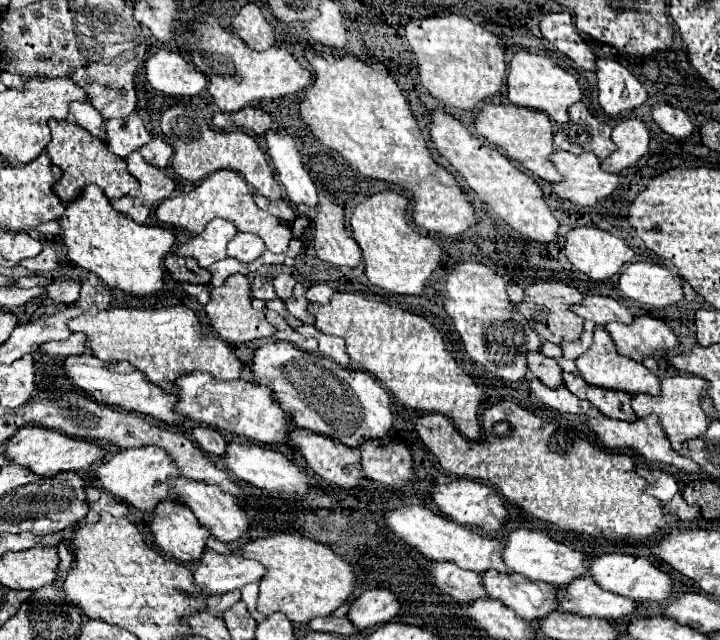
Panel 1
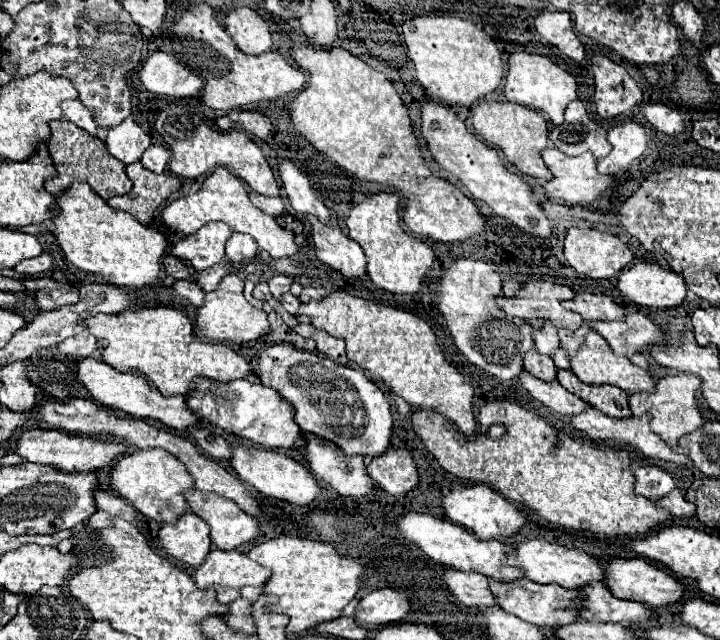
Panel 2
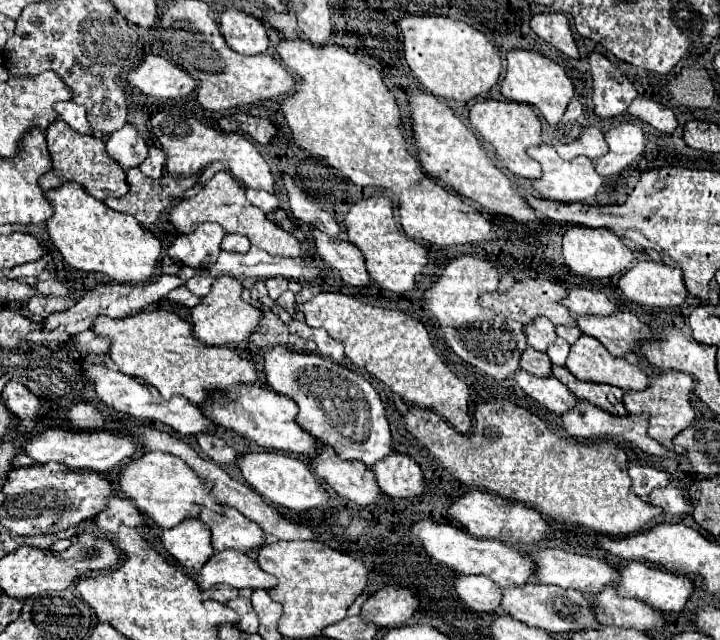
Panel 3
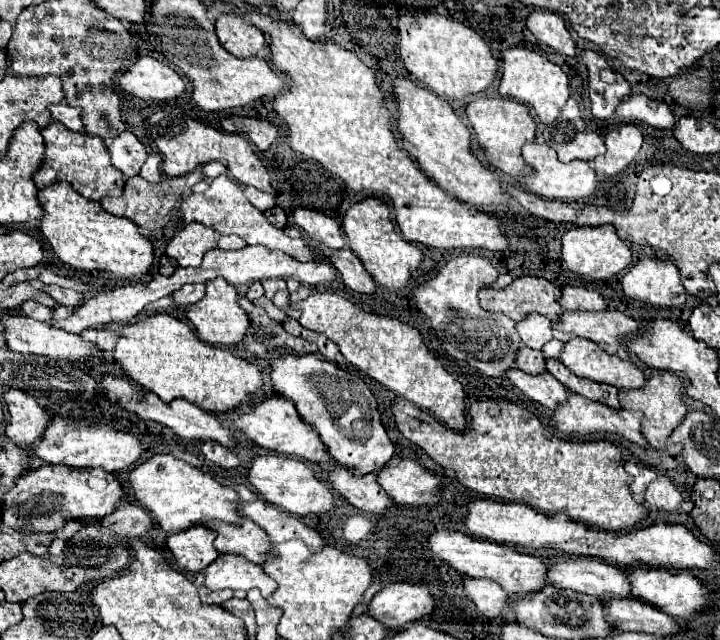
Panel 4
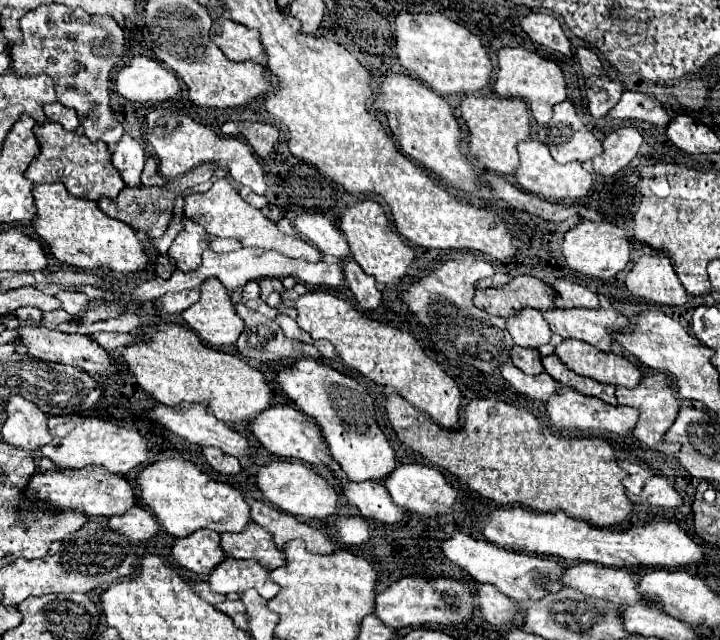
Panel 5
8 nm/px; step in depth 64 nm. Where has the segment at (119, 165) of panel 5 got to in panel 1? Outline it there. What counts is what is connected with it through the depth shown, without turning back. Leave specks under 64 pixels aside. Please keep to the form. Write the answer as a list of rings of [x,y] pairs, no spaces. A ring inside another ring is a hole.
[[[136,112],[122,120],[108,120],[106,122],[106,144],[112,154],[120,158],[128,158],[128,154],[140,150],[152,136],[144,128],[144,122],[138,118]]]

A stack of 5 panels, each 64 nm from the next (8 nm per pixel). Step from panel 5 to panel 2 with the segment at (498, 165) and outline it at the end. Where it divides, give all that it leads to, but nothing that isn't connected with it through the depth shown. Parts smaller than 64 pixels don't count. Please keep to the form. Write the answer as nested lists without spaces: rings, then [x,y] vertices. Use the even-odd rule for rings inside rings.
[[[480,102],[472,108],[472,126],[474,130],[494,148],[498,148],[510,164],[514,164],[522,174],[550,180],[552,174],[544,166],[540,158],[540,150],[548,146],[548,128],[546,128],[544,116],[540,116],[536,110],[530,110],[520,104],[512,102]]]

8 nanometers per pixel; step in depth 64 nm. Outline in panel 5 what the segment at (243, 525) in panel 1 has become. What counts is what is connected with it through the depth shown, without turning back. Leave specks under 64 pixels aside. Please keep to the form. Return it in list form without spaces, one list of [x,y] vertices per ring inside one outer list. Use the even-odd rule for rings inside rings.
[[[254,522],[240,534],[224,534],[220,546],[236,560],[256,560],[268,570],[284,566],[284,552],[276,548],[272,534]]]

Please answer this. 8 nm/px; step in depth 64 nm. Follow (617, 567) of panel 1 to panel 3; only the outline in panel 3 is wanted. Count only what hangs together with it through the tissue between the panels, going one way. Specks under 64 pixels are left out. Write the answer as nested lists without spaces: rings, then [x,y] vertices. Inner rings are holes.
[[[628,562],[620,568],[618,594],[648,602],[662,612],[682,612],[694,592],[688,576],[650,568],[642,562]]]

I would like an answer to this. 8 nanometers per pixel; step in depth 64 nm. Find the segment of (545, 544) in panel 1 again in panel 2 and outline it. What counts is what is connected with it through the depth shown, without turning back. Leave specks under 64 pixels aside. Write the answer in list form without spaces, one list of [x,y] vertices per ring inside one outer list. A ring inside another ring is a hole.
[[[532,538],[532,540],[524,540],[520,542],[514,552],[508,554],[508,562],[512,566],[520,566],[524,568],[524,574],[526,578],[530,578],[532,582],[538,582],[538,584],[558,584],[562,588],[582,588],[582,586],[588,586],[592,582],[600,582],[604,580],[604,566],[588,556],[586,552],[580,552],[580,550],[570,550],[566,546],[560,546],[560,544],[550,544],[546,540],[538,540],[538,538]]]

